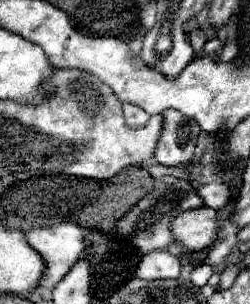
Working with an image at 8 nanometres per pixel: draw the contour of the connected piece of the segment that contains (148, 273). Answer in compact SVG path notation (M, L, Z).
M150 252L140 260L136 278L140 278L140 280L178 278L180 272L182 272L182 264L170 252Z

